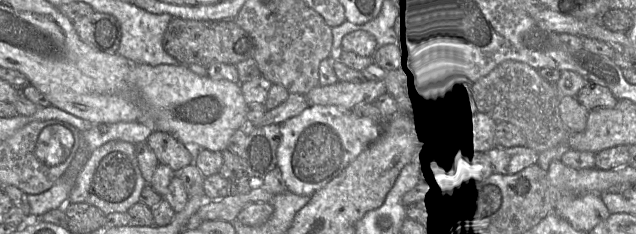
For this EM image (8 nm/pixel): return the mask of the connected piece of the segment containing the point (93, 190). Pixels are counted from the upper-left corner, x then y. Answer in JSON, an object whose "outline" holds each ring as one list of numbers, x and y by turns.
{"outline":[[111,140,94,149,78,174,68,202,84,202,99,208,105,215,127,212,140,201,141,191,147,184,139,168,135,145,121,140]]}

